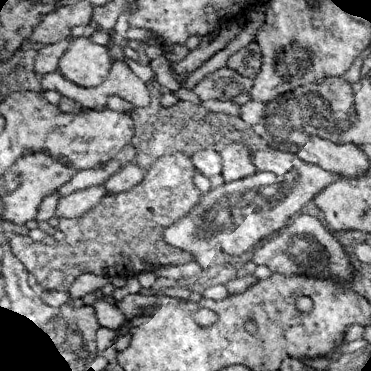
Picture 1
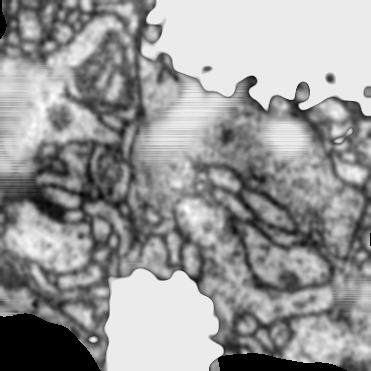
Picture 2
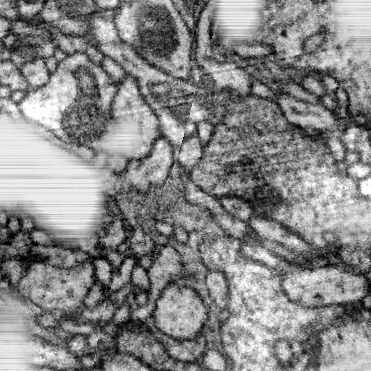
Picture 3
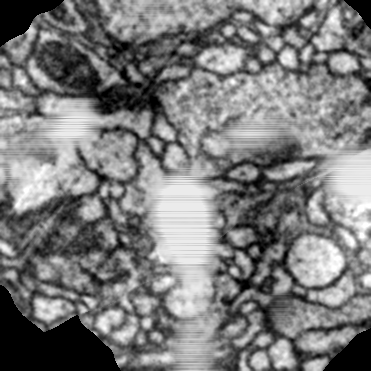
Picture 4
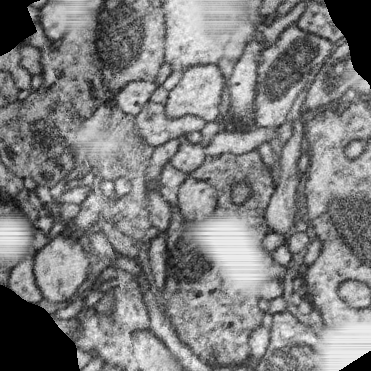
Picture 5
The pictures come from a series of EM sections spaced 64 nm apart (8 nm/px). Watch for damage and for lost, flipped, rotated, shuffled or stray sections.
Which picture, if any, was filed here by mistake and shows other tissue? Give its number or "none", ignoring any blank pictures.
none

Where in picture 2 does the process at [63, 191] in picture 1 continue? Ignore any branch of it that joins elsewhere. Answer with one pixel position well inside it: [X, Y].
[230, 201]

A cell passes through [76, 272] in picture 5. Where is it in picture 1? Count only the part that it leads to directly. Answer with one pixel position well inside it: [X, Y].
[85, 63]

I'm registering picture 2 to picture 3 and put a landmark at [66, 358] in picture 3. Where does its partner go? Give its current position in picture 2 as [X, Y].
[53, 312]

